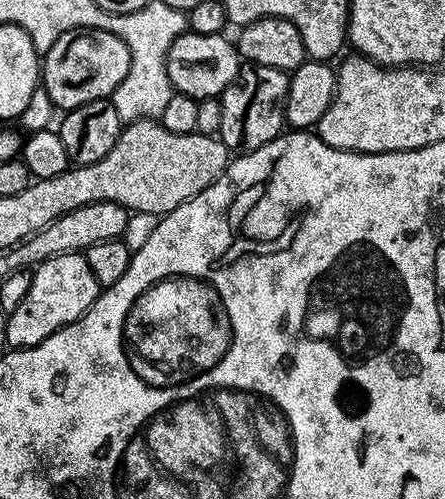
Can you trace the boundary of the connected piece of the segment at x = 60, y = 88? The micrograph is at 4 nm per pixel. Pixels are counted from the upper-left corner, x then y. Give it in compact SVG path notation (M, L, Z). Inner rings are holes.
M96 29L77 30L60 36L43 55L40 80L53 105L67 112L86 103L111 97L114 89L129 73L129 66L130 52L117 35Z

